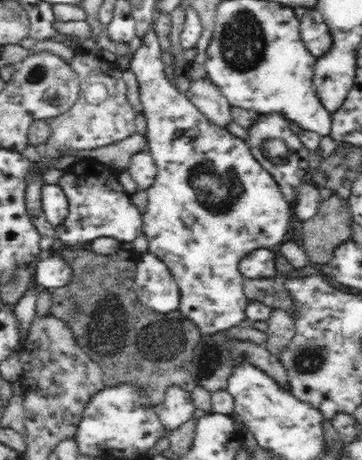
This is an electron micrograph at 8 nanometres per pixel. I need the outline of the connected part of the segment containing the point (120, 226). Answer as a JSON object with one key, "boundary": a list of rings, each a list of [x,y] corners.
{"boundary":[[[92,159],[79,160],[68,169],[62,170],[58,186],[64,190],[68,199],[69,217],[60,226],[55,226],[56,237],[62,243],[78,245],[90,243],[99,237],[113,237],[118,241],[133,242],[143,233],[143,215],[132,204],[118,180],[119,171],[105,163]]]}

